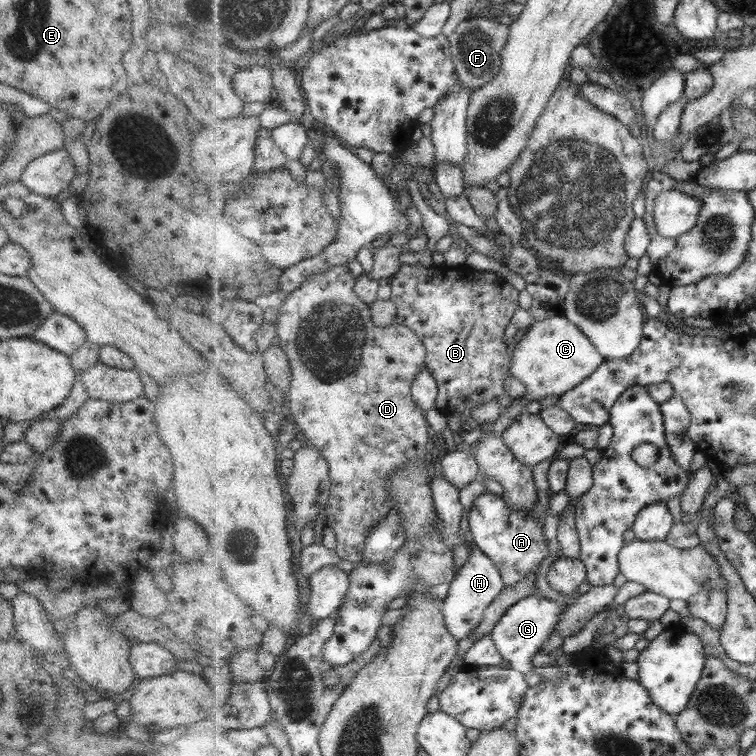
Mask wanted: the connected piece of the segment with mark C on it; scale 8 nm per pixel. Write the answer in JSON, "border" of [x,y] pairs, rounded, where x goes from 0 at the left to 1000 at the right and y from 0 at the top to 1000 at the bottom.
{"border":[[[746,415],[734,417],[716,426],[705,427],[692,447],[680,462],[675,495],[685,501],[694,513],[694,520],[688,525],[687,532],[681,532],[676,540],[671,540],[668,546],[661,546],[659,553],[649,561],[638,561],[634,566],[644,569],[644,574],[664,574],[673,562],[693,544],[697,533],[702,530],[716,530],[725,525],[745,525],[766,508],[770,508],[783,497],[802,479],[802,475],[792,467],[792,463],[779,451],[779,447],[765,430],[758,429]]]}

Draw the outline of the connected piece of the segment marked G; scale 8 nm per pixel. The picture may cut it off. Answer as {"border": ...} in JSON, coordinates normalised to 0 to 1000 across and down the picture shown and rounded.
{"border":[[[708,786],[687,794],[684,799],[671,807],[648,840],[667,873],[675,876],[679,886],[692,892],[705,889],[705,884],[708,884],[702,877],[705,868],[717,864],[720,852],[729,844],[729,840],[735,837],[737,825],[741,825],[739,820],[747,806],[746,799]]]}

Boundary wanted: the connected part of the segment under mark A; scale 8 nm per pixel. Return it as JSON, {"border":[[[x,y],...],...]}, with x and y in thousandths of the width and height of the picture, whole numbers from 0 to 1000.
{"border":[[[639,647],[628,660],[628,667],[620,679],[620,698],[631,722],[643,730],[664,757],[669,775],[683,774],[697,766],[702,755],[710,755],[718,738],[726,735],[726,717],[718,709],[717,697],[710,684],[702,683],[704,675],[676,675],[676,669],[660,653],[652,653]]]}

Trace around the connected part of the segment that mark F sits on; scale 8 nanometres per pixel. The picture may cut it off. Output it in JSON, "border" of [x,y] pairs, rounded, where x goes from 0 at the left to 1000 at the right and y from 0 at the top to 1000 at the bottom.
{"border":[[[644,20],[615,25],[593,48],[598,61],[601,86],[610,108],[627,119],[647,111],[664,90],[663,67],[668,66],[675,49],[675,34],[655,29]]]}

